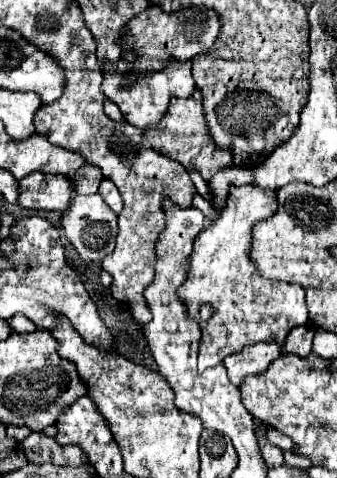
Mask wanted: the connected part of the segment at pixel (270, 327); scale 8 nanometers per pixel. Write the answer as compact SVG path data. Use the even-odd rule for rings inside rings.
M241 185L241 187L231 187L227 195L227 203L223 207L223 215L207 225L197 237L191 253L191 269L185 279L185 283L179 287L179 297L189 305L189 317L197 321L197 309L203 303L213 305L215 313L209 321L197 321L203 337L201 337L201 347L199 347L199 373L203 373L207 367L219 365L227 355L239 353L245 345L259 343L259 341L277 341L283 343L291 329L303 325L309 321L307 317L307 305L303 297L301 285L289 285L289 283L279 283L265 279L255 263L249 259L253 235L251 229L257 221L269 219L277 211L277 191L275 189L261 189L257 185Z

